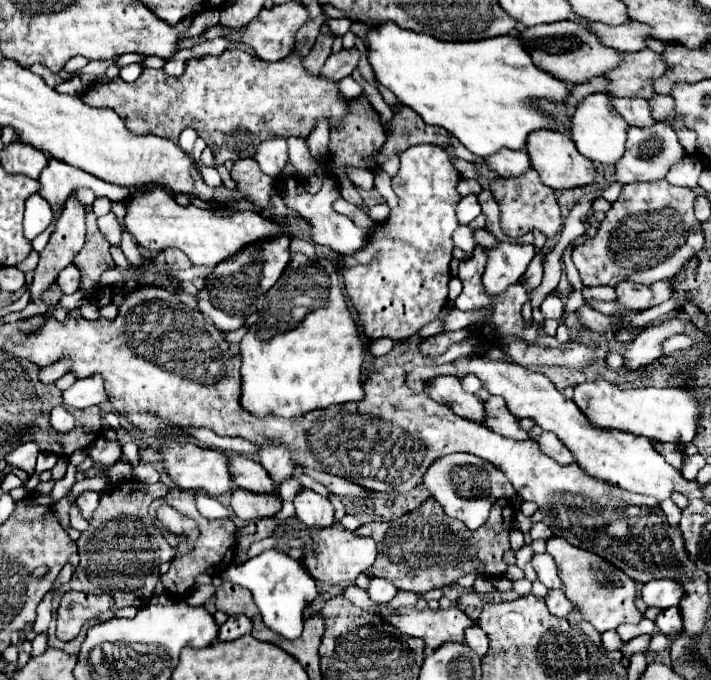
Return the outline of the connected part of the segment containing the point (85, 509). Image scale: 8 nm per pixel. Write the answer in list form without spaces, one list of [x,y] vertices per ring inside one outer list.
[[[83,493],[77,499],[77,507],[85,519],[93,515],[93,509],[97,509],[97,505],[99,505],[99,493]]]

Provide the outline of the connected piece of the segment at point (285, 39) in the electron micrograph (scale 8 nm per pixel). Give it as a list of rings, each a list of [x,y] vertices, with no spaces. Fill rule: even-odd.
[[[289,1],[283,5],[273,5],[273,9],[263,9],[249,25],[247,25],[247,33],[243,35],[235,35],[233,29],[227,29],[223,37],[231,37],[233,41],[243,41],[249,47],[253,47],[255,55],[259,59],[265,61],[281,61],[283,57],[289,55],[289,51],[295,45],[295,33],[309,21],[309,11],[307,7],[303,7],[301,3]]]

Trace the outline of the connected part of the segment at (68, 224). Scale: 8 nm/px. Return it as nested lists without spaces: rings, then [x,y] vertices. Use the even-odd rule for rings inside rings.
[[[75,191],[67,197],[65,201],[65,207],[63,207],[63,213],[55,225],[55,231],[51,233],[49,237],[49,243],[47,247],[41,251],[41,259],[39,259],[39,265],[35,269],[35,279],[33,279],[33,285],[29,289],[31,293],[30,302],[35,303],[39,301],[39,297],[43,295],[43,291],[55,281],[57,273],[61,269],[65,269],[69,263],[73,263],[73,257],[81,251],[83,247],[83,239],[85,239],[85,205],[77,199]]]

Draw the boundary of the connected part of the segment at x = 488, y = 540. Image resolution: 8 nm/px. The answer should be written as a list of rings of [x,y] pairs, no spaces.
[[[429,497],[417,509],[413,509],[411,513],[405,513],[403,517],[399,517],[395,521],[365,523],[357,529],[357,533],[373,537],[377,543],[381,541],[381,557],[367,571],[371,577],[389,577],[395,583],[395,587],[401,589],[401,591],[427,593],[429,589],[439,589],[439,587],[445,587],[445,585],[453,585],[460,577],[469,575],[477,569],[481,569],[489,577],[503,575],[507,571],[507,563],[503,561],[503,553],[509,549],[511,525],[513,525],[513,507],[505,499],[499,499],[499,501],[493,503],[491,515],[481,529],[469,531],[469,529],[465,529],[465,525],[461,521],[451,519],[447,513],[443,513],[443,509],[433,501],[433,497]]]

